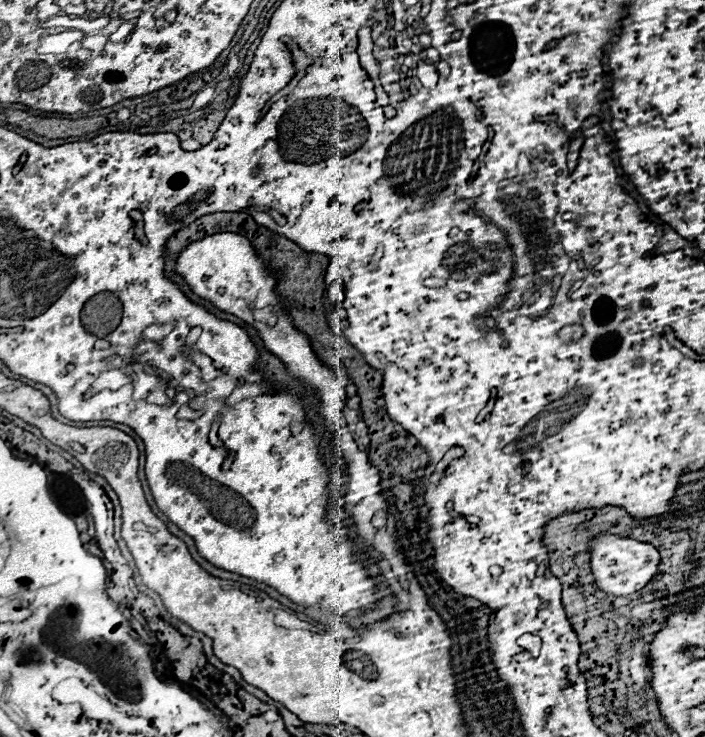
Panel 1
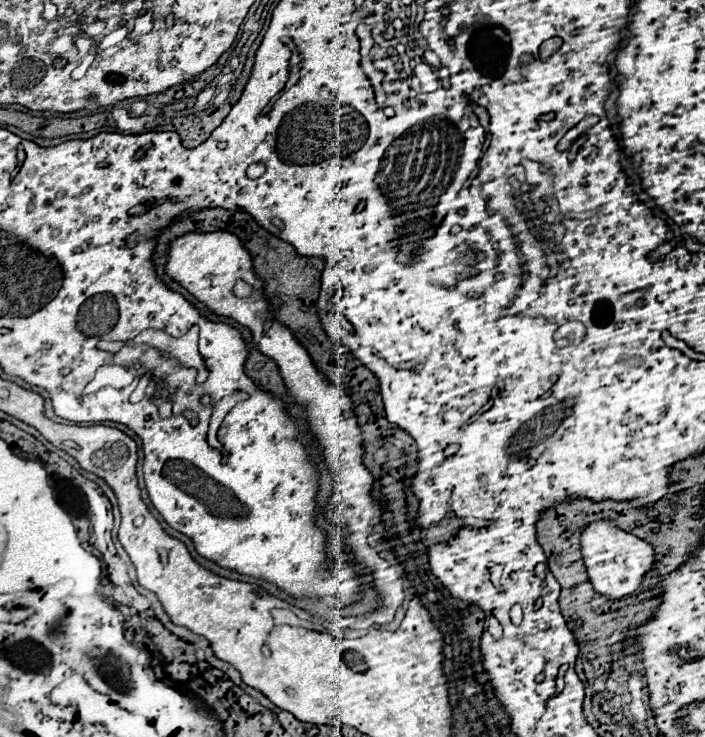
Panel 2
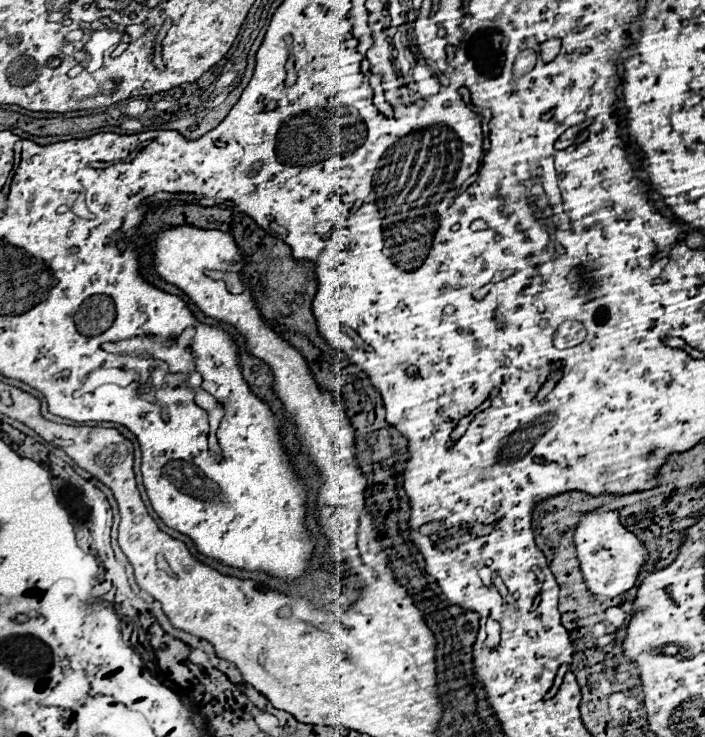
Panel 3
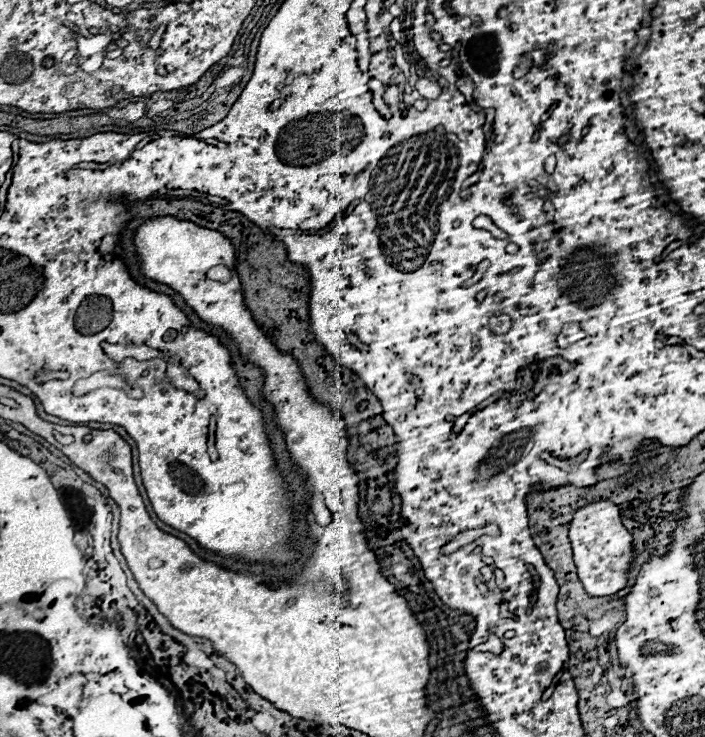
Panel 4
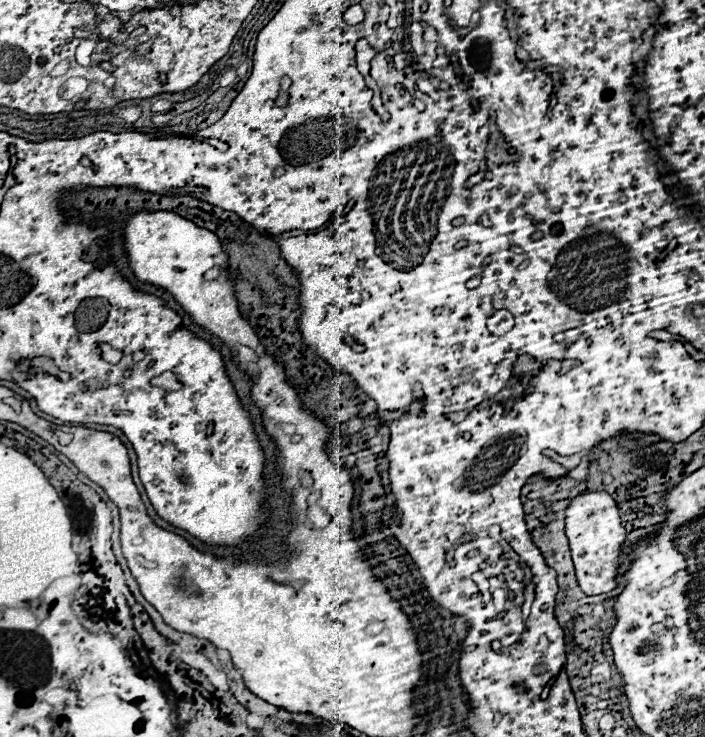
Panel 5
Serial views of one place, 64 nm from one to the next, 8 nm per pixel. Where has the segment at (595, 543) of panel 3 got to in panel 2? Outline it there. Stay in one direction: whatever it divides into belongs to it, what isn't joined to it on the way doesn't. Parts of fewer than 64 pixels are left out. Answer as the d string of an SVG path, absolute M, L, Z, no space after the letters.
M602 518L598 522L590 522L580 534L580 550L584 558L584 566L588 572L588 582L592 584L594 592L610 596L610 598L622 598L632 594L644 574L654 564L654 550L648 542L636 538L634 534L628 534L616 526L614 520Z

